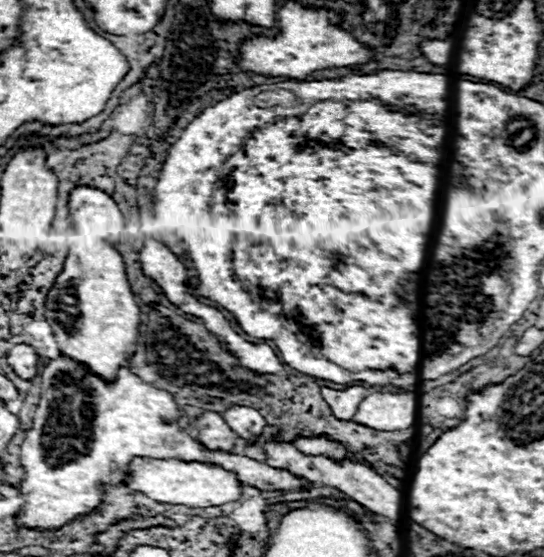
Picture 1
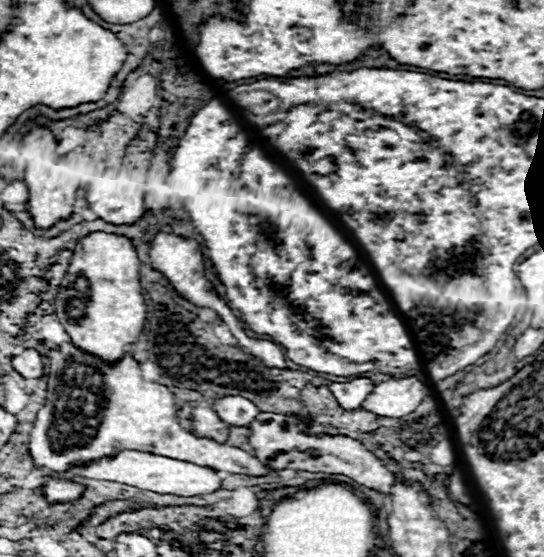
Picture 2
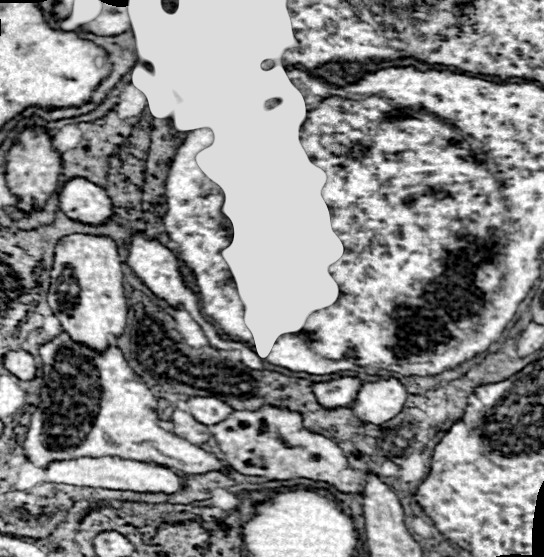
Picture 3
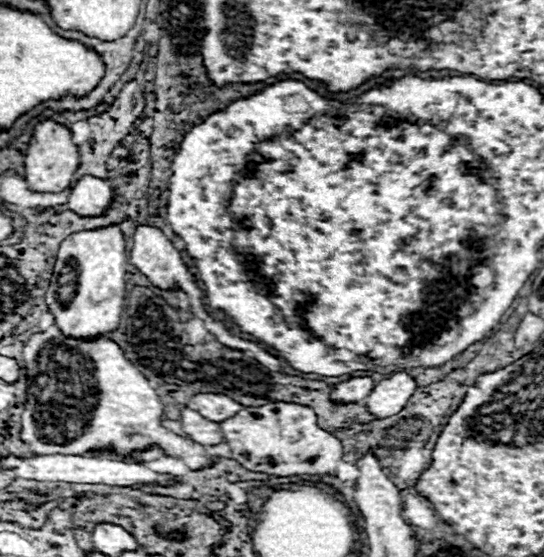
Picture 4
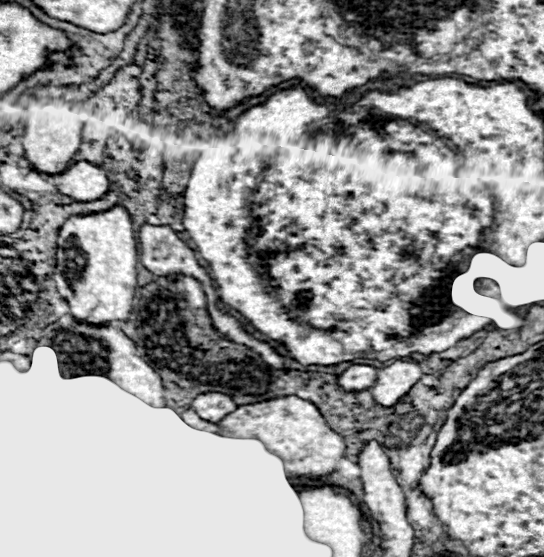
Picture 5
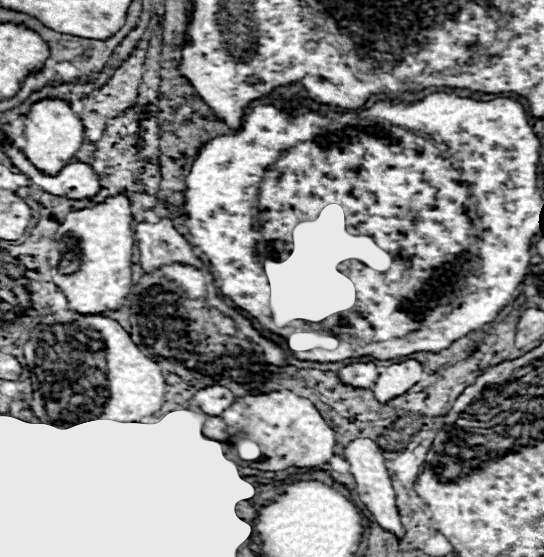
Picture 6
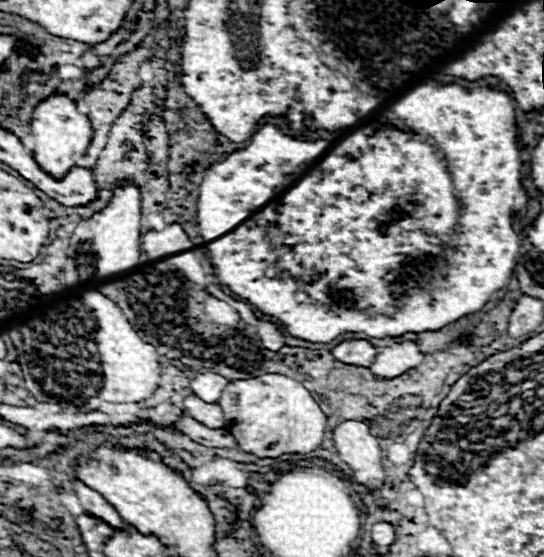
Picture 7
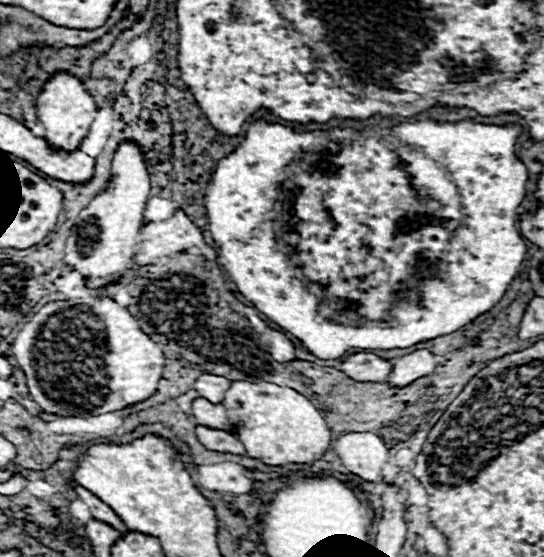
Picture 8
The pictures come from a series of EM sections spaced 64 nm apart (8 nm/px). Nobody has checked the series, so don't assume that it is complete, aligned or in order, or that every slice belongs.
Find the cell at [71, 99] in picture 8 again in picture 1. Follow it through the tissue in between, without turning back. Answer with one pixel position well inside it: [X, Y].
[29, 192]

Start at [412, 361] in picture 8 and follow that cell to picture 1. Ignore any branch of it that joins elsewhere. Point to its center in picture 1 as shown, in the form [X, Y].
[384, 412]

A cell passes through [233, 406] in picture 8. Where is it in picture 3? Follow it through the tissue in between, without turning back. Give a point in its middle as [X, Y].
[270, 444]

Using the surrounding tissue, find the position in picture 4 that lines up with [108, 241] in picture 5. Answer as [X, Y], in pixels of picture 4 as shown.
[104, 245]

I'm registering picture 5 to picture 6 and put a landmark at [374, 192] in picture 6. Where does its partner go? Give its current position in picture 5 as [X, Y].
[377, 190]

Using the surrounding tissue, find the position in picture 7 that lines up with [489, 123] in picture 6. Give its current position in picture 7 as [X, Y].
[477, 103]

